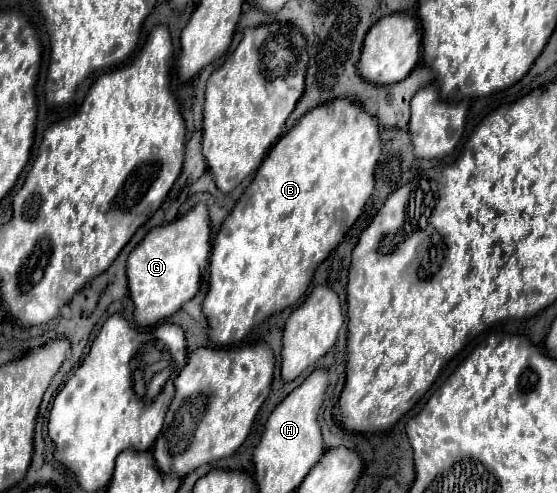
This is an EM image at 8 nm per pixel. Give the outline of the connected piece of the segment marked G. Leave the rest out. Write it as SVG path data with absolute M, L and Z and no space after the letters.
M195 204L181 218L157 226L147 232L141 244L129 254L127 278L129 294L135 304L135 320L139 326L151 326L175 314L201 288L211 254L211 226L205 204Z

